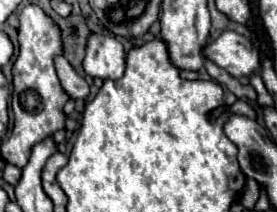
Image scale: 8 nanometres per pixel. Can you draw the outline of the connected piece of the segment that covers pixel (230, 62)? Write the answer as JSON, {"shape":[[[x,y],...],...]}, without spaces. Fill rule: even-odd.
{"shape":[[[222,32],[216,40],[202,48],[202,56],[224,68],[234,78],[260,72],[258,50],[246,36],[240,36],[236,32]]]}

